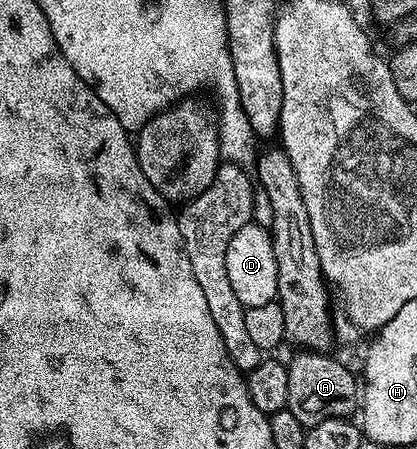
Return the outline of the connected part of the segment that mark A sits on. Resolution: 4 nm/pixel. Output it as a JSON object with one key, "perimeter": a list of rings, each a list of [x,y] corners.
{"perimeter":[[[308,350],[296,354],[298,356],[287,364],[287,411],[295,414],[295,418],[299,418],[306,429],[315,427],[319,422],[352,417],[359,408],[359,380],[353,377],[352,370],[340,364],[333,354]]]}

